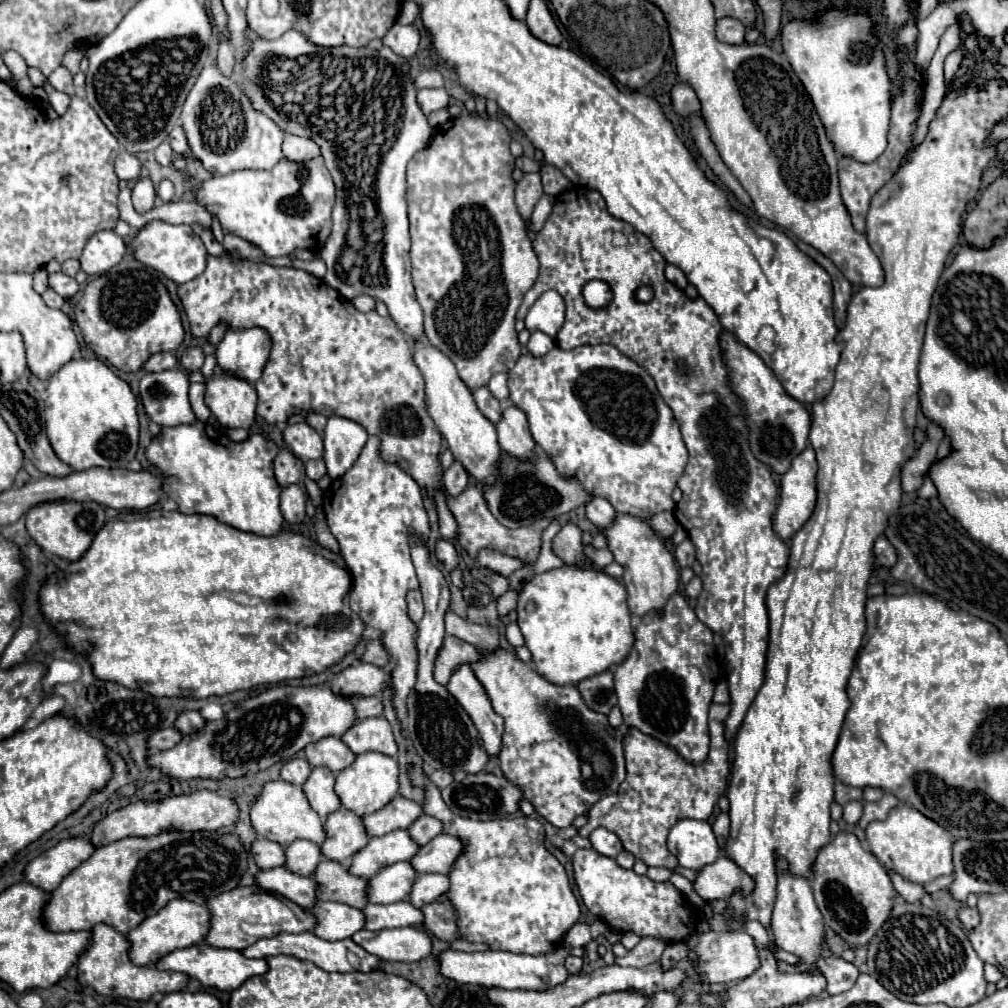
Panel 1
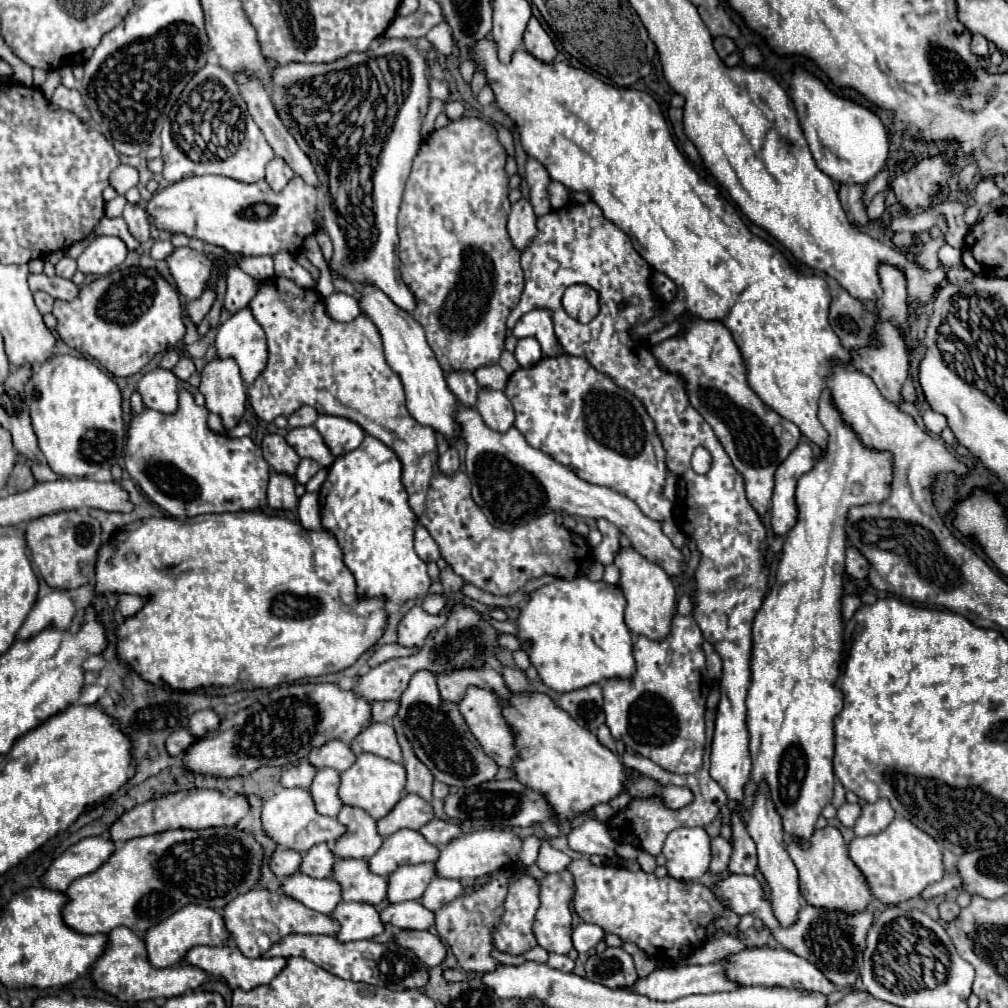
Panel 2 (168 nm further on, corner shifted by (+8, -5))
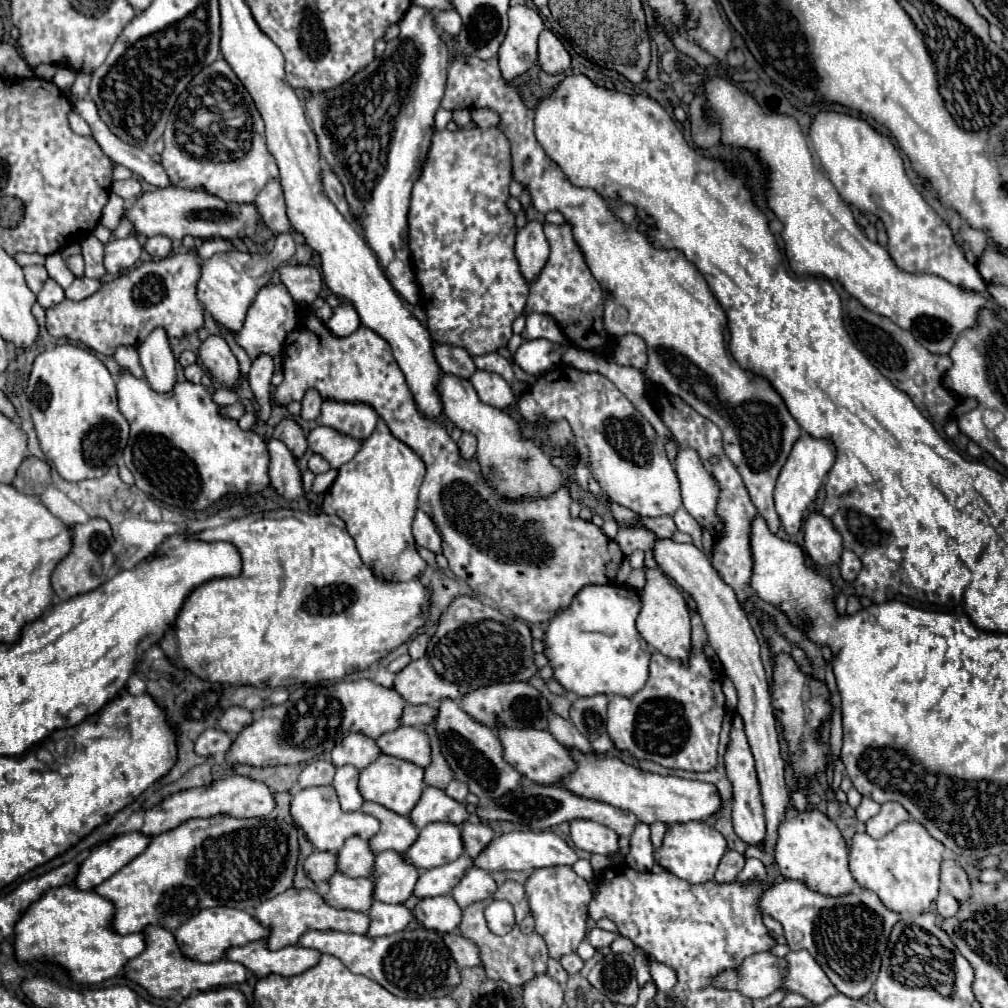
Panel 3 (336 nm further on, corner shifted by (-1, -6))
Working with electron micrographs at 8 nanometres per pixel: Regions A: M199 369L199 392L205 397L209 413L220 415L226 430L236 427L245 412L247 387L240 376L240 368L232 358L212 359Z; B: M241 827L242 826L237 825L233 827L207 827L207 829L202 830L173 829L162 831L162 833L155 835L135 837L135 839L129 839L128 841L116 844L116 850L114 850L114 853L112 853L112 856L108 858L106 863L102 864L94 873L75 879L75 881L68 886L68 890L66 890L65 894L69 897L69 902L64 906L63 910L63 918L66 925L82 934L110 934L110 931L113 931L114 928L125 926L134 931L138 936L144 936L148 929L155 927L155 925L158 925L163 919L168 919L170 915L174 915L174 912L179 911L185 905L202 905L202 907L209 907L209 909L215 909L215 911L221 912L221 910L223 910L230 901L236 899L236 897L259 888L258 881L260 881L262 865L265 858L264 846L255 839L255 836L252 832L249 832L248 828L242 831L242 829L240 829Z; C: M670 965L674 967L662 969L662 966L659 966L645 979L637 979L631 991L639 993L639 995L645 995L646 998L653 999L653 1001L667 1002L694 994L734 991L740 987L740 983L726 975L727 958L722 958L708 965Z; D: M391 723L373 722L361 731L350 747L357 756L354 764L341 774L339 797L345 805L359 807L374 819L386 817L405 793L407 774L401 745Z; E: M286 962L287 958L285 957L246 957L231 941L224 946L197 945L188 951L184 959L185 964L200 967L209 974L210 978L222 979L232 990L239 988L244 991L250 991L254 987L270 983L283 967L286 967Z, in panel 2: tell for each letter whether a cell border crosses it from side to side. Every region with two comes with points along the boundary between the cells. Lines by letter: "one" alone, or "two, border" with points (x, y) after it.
A: one
B: one
C: one
D: two, border (356, 755), (362, 752), (372, 752), (384, 758), (402, 762)
E: one

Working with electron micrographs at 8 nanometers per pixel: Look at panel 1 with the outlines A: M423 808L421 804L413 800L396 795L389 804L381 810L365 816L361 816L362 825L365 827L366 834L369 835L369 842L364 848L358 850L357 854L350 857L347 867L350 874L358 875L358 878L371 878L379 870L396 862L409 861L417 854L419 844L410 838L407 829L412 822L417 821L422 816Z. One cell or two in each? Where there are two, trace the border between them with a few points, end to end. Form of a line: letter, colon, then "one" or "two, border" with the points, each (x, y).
A: two, border (406, 829), (398, 828), (382, 835), (369, 837)

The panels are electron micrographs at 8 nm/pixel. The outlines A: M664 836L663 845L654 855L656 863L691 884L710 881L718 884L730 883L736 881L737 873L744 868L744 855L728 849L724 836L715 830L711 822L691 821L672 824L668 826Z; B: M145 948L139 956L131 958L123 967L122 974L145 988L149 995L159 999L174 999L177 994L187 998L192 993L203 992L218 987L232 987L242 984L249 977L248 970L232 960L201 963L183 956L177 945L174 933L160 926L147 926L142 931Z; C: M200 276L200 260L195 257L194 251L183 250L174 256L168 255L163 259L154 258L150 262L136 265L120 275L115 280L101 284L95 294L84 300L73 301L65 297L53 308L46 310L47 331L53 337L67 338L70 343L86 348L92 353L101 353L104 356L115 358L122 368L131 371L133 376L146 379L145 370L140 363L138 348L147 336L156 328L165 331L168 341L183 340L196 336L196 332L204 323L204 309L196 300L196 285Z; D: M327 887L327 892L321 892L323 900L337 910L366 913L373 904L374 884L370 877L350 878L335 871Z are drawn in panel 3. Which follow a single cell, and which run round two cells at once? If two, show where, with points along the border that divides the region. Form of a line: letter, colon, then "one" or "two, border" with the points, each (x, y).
A: two, border (727, 848), (720, 857), (714, 871), (714, 880)
B: one
C: two, border (137, 349), (131, 345), (121, 345), (112, 356)
D: one

